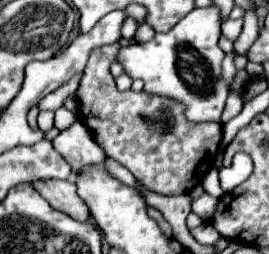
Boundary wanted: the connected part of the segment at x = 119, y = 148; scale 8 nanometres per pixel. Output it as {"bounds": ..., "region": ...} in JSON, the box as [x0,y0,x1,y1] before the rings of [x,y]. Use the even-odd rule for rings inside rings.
{"bounds":[78,46,222,196],"region":[[[102,46],[100,50],[92,52],[92,58],[88,60],[88,66],[84,70],[80,88],[78,88],[78,100],[82,104],[80,108],[80,120],[92,130],[96,142],[102,146],[102,150],[118,160],[122,166],[126,166],[136,180],[140,180],[148,190],[164,194],[164,196],[174,196],[174,194],[184,194],[190,192],[194,186],[200,184],[202,176],[212,168],[214,156],[220,148],[222,140],[222,126],[218,122],[202,122],[194,124],[184,118],[184,106],[180,102],[170,100],[170,98],[160,98],[160,96],[150,96],[146,92],[120,92],[114,84],[114,76],[110,74],[110,64],[116,60],[120,46]]]}

